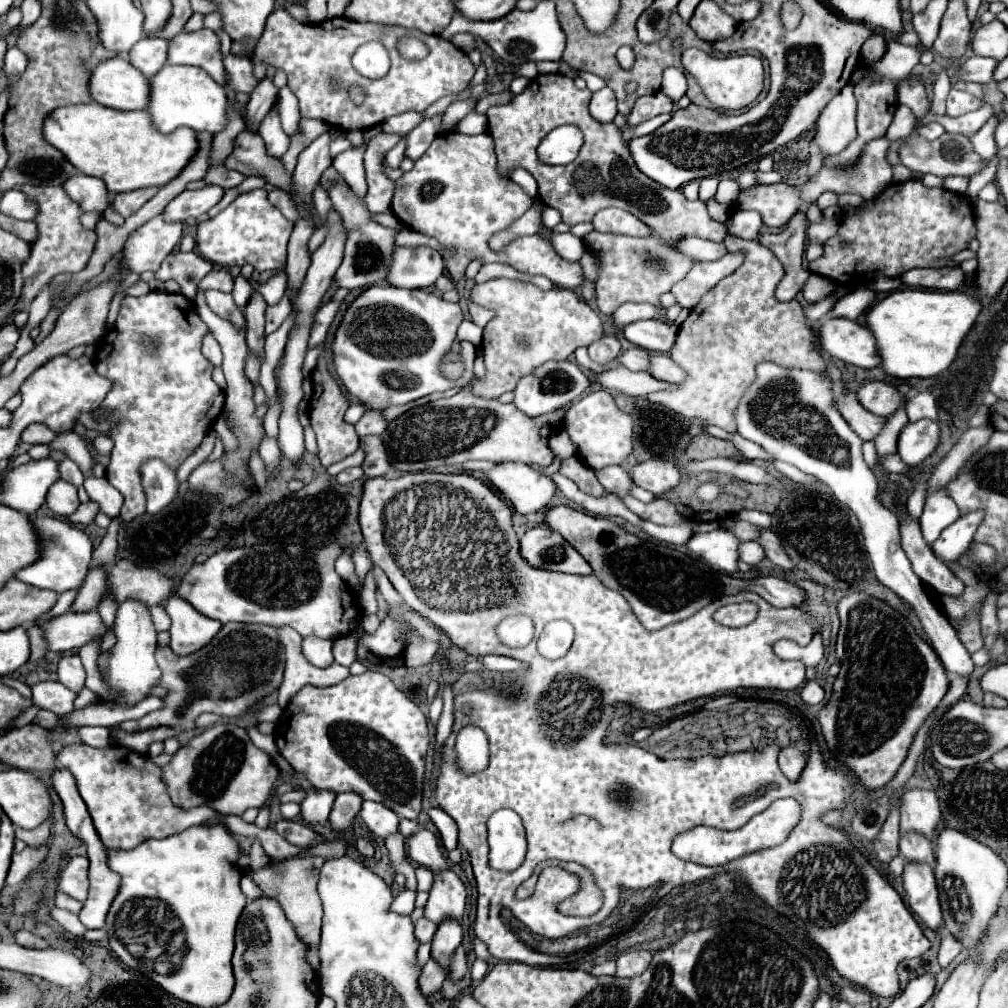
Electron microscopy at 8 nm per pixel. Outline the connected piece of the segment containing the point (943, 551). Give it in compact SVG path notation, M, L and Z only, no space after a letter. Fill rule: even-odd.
M971 512L961 516L949 528L945 528L941 536L931 544L935 556L941 562L957 562L969 548L981 518L983 518L983 512Z

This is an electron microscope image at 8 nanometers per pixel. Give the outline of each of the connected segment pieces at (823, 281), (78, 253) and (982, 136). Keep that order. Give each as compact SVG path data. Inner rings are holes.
M811 274L809 280L807 280L807 284L803 286L801 296L805 298L805 302L813 304L813 302L819 302L829 292L833 292L835 288L837 288L837 284L833 280L827 280L827 278L819 276L819 274Z
M21 186L25 194L37 200L39 204L39 216L35 218L35 224L39 228L39 238L31 246L31 256L23 264L23 296L17 302L15 308L25 308L41 288L49 284L49 280L55 274L63 272L79 272L87 264L95 244L97 244L97 234L93 230L85 230L81 224L81 214L83 210L79 204L75 204L61 186Z
M989 118L987 124L977 134L971 136L973 148L975 148L975 152L979 156L983 156L983 160L991 160L997 154L997 146L995 146L995 140L993 140L995 126L997 126L997 120L995 118Z

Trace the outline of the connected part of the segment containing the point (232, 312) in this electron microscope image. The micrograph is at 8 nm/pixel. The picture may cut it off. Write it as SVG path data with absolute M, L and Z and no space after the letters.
M207 290L205 292L209 308L223 320L231 320L231 324L245 324L245 316L239 310L239 306L233 302L231 294L219 292L219 290Z

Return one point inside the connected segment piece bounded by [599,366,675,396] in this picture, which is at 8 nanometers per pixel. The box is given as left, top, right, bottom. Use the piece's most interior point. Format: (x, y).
(621, 380)

